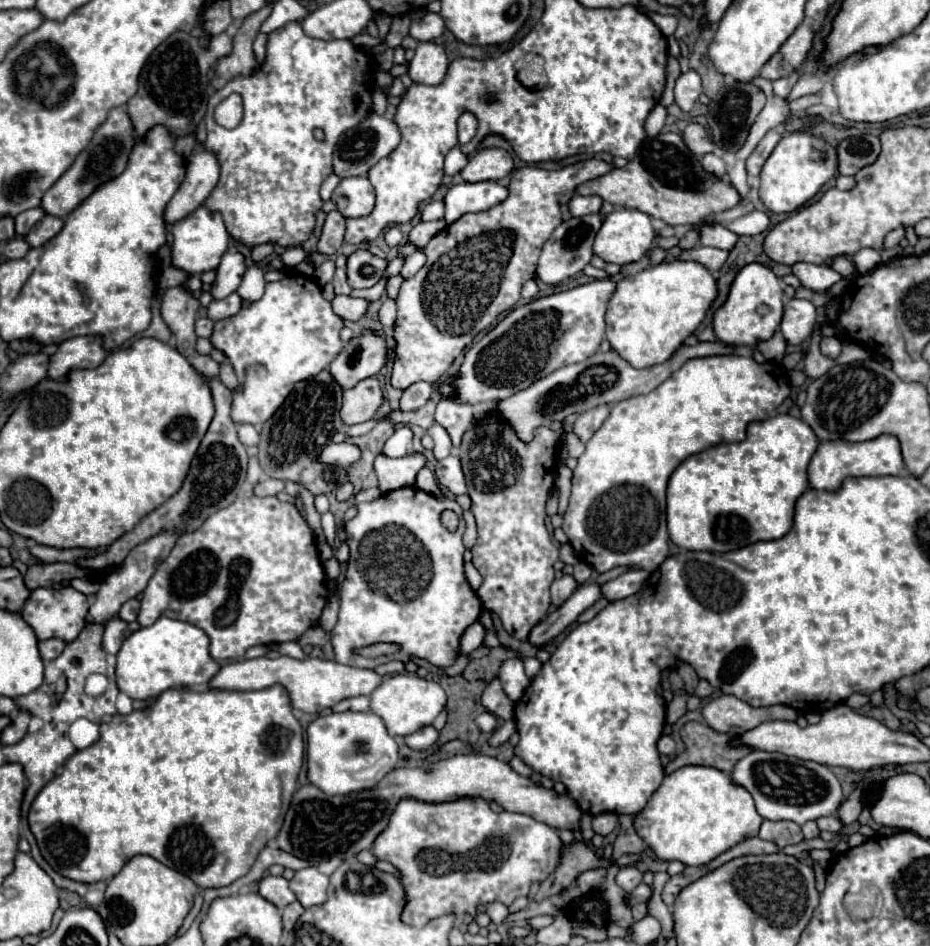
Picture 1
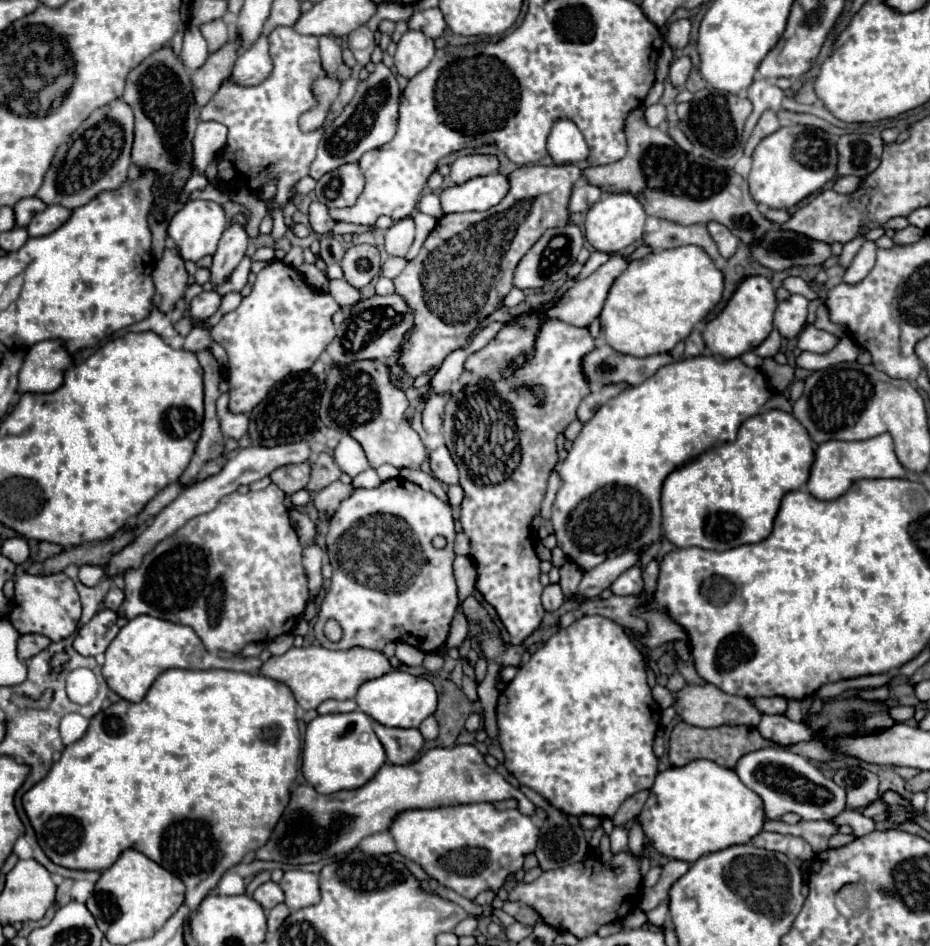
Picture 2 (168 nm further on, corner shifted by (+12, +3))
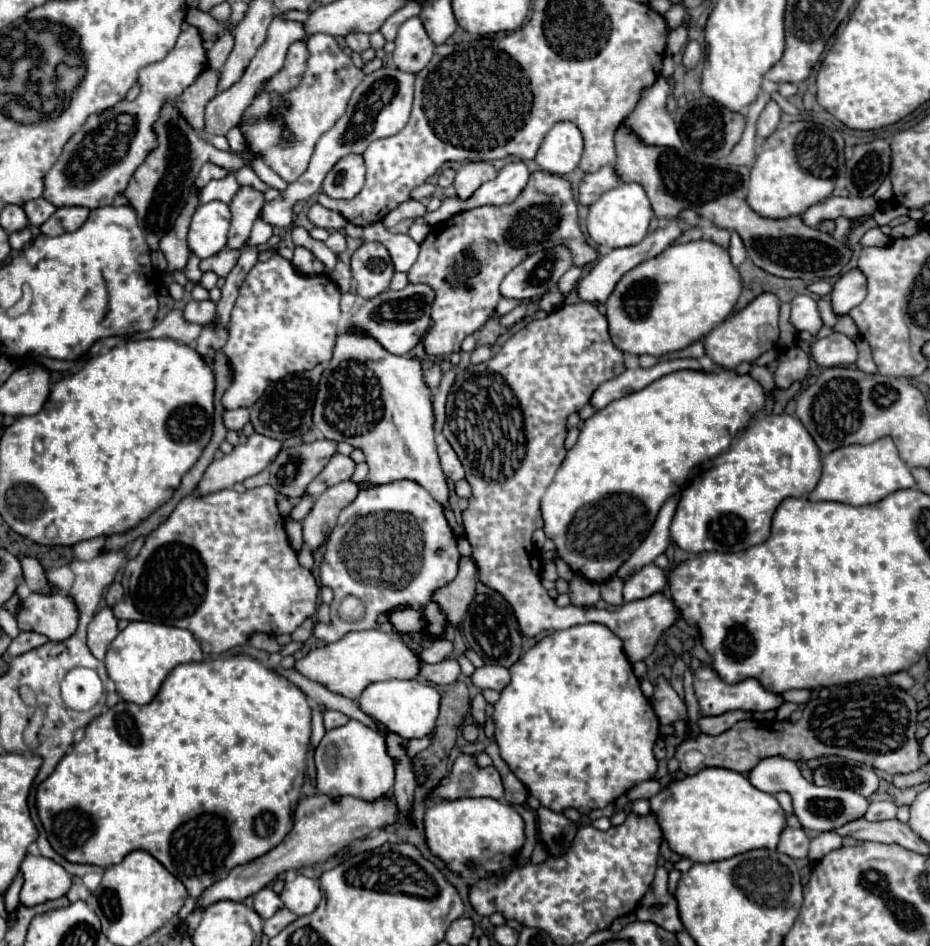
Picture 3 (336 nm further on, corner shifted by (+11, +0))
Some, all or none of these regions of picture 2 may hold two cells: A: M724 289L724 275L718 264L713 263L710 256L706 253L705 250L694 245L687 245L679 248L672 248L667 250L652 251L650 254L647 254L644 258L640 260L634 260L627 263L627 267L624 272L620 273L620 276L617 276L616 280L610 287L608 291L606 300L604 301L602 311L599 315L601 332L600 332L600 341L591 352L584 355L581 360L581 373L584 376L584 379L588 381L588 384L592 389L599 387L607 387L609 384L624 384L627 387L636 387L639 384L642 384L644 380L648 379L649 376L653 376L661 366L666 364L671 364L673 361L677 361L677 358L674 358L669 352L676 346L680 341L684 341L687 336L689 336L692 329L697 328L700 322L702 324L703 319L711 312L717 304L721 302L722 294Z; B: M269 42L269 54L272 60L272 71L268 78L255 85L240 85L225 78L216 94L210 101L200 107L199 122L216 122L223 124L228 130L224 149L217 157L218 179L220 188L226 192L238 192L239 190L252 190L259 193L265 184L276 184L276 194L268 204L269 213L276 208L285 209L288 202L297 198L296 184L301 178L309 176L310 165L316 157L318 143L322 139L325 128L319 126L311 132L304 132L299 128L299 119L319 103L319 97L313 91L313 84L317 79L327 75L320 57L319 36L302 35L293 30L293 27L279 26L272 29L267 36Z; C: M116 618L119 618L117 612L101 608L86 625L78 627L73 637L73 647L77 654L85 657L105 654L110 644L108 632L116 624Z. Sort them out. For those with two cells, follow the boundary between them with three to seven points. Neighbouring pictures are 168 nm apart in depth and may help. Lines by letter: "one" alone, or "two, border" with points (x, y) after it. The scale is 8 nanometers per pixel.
A: two, border (599, 341), (607, 343), (620, 353), (627, 355), (644, 356), (653, 353), (668, 353)
B: one
C: one

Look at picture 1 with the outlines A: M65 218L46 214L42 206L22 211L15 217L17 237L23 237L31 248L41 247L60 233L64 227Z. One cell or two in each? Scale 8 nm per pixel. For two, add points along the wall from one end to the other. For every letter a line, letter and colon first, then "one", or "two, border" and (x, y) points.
A: two, border (47, 214), (25, 235), (25, 238)

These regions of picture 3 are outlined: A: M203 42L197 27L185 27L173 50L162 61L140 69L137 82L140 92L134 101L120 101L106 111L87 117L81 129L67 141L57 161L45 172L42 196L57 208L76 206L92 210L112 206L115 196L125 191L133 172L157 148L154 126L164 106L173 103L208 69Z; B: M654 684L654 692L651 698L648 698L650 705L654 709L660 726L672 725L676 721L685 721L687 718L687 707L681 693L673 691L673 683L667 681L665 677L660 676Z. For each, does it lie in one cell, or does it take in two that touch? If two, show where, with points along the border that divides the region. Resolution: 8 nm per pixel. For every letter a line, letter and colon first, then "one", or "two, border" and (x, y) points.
A: one
B: one

